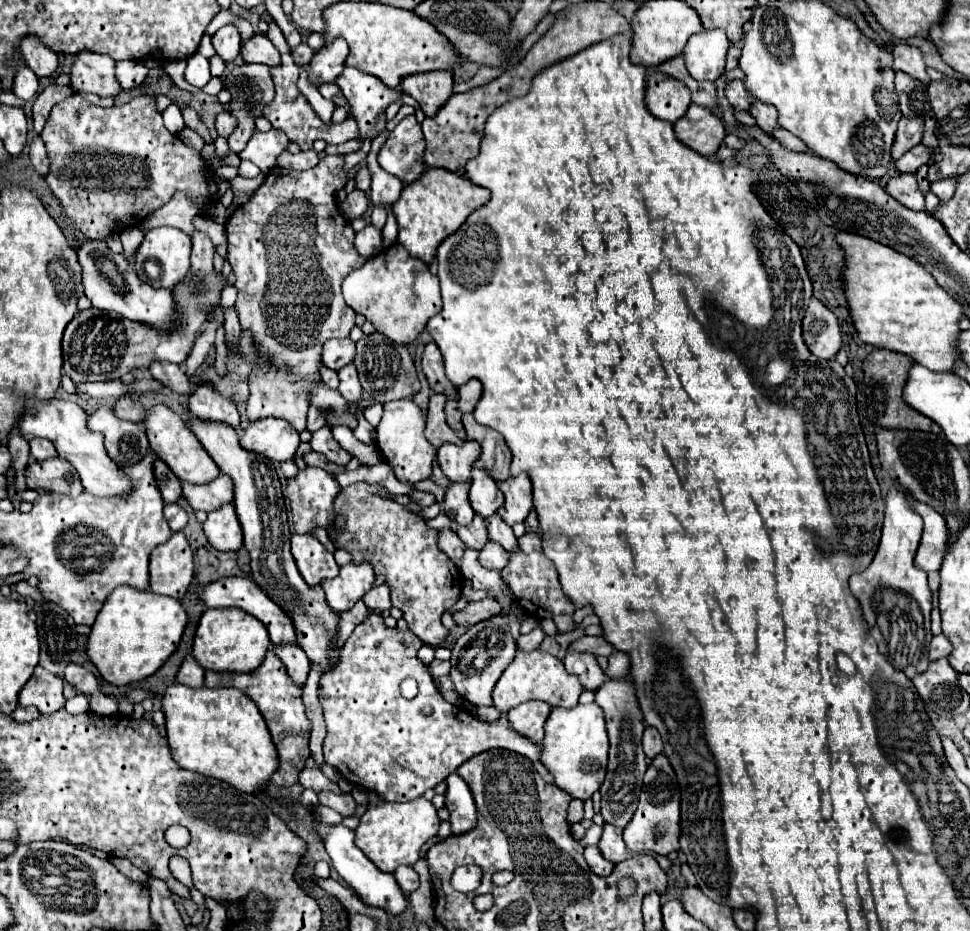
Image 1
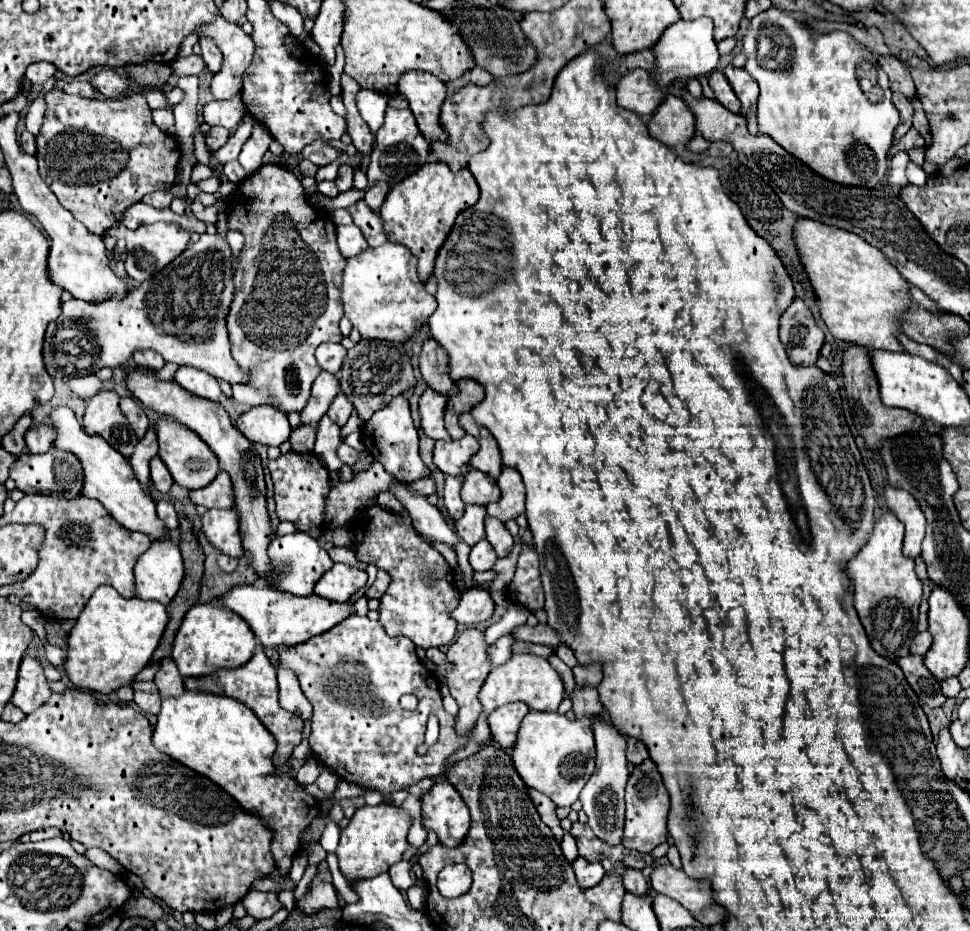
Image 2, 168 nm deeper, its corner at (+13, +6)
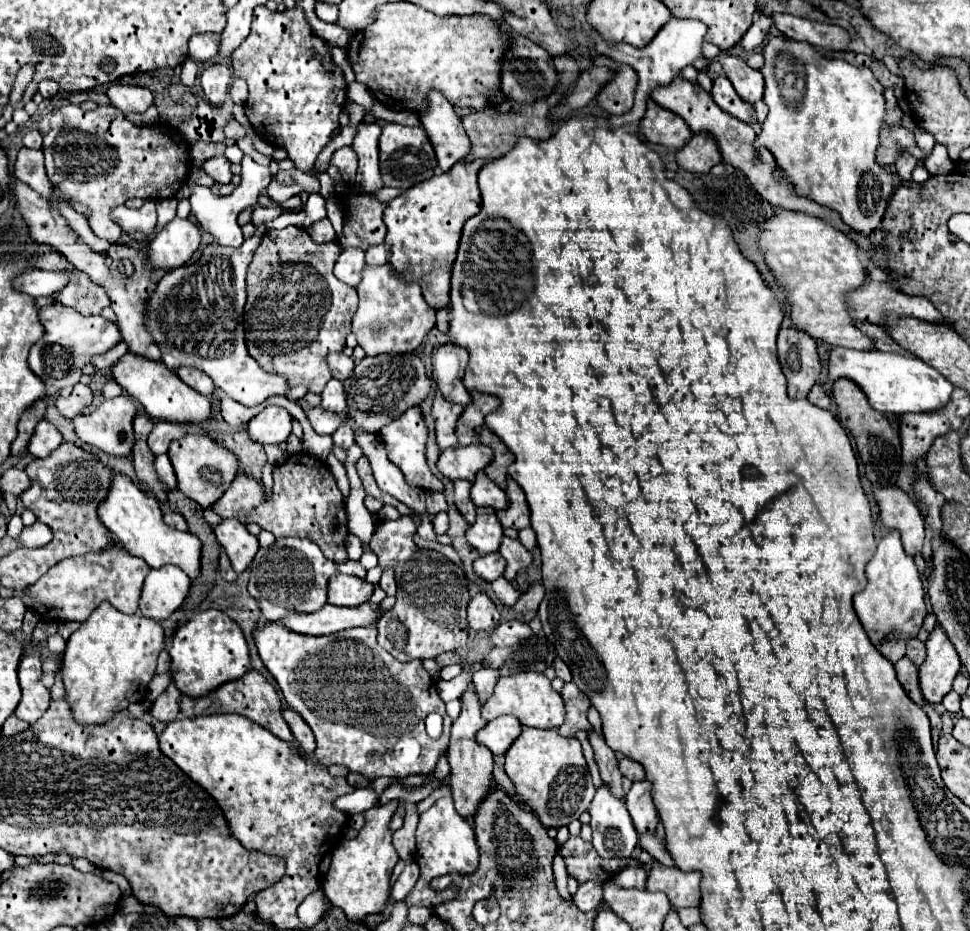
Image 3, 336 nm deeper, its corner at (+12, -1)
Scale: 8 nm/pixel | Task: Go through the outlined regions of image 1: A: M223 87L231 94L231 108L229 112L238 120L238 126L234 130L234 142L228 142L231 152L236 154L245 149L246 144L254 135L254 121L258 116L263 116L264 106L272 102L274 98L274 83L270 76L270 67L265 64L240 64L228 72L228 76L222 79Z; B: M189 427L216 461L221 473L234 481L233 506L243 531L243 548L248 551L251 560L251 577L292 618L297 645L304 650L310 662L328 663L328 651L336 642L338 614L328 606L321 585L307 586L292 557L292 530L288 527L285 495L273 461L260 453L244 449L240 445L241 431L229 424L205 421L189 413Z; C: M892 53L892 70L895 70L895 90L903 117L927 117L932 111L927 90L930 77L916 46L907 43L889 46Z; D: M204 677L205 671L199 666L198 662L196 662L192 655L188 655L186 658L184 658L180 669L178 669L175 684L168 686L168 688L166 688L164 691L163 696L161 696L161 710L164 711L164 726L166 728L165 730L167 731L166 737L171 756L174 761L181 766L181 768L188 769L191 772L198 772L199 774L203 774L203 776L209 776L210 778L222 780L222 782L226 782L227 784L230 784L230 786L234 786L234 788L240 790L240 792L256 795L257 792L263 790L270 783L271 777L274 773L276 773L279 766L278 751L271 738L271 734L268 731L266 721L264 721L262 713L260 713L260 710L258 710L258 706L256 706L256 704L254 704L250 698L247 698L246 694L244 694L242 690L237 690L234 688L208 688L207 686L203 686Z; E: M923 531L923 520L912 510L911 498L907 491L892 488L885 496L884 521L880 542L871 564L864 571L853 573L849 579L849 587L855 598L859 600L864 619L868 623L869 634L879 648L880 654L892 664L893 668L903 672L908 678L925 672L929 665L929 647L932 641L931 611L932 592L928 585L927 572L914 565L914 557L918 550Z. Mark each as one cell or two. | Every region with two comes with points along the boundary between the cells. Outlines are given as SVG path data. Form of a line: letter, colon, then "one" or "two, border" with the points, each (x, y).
A: one
B: one
C: two, border (895, 71), (904, 71), (927, 84)
D: two, border (175, 683), (193, 688), (203, 686)
E: one

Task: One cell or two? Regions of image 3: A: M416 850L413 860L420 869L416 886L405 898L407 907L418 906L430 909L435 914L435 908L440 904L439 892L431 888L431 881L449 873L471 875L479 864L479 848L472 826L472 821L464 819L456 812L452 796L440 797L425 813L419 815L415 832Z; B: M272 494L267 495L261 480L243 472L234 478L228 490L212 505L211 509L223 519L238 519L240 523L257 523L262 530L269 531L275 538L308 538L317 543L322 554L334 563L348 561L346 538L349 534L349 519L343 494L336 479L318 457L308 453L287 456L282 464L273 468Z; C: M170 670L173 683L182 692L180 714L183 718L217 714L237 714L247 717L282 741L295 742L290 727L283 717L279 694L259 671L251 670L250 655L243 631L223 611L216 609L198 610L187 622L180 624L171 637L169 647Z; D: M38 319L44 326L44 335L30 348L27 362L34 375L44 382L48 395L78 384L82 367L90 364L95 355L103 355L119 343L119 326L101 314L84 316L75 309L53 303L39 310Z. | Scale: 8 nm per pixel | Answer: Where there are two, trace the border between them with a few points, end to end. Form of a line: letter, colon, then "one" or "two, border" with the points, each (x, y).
A: one
B: one
C: two, border (250, 670), (234, 680), (224, 682), (203, 696), (192, 697), (186, 694), (183, 695)
D: one

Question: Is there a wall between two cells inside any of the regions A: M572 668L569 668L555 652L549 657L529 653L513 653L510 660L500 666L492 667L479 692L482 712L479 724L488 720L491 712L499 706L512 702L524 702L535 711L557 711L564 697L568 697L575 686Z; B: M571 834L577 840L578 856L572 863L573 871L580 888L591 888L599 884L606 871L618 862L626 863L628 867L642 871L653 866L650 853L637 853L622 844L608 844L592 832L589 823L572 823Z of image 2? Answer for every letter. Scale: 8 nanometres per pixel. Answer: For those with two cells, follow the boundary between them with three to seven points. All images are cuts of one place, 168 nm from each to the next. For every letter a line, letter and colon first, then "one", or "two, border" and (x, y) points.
A: two, border (547, 657), (546, 659), (562, 680), (565, 696)
B: two, border (578, 856), (581, 855), (588, 861), (598, 862), (605, 871)

